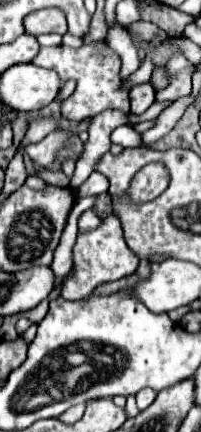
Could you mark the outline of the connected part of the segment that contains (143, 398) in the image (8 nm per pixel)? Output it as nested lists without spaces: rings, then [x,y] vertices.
[[[142,389],[138,395],[136,395],[136,401],[138,401],[138,409],[146,409],[152,405],[152,401],[156,399],[156,391],[154,389]]]

